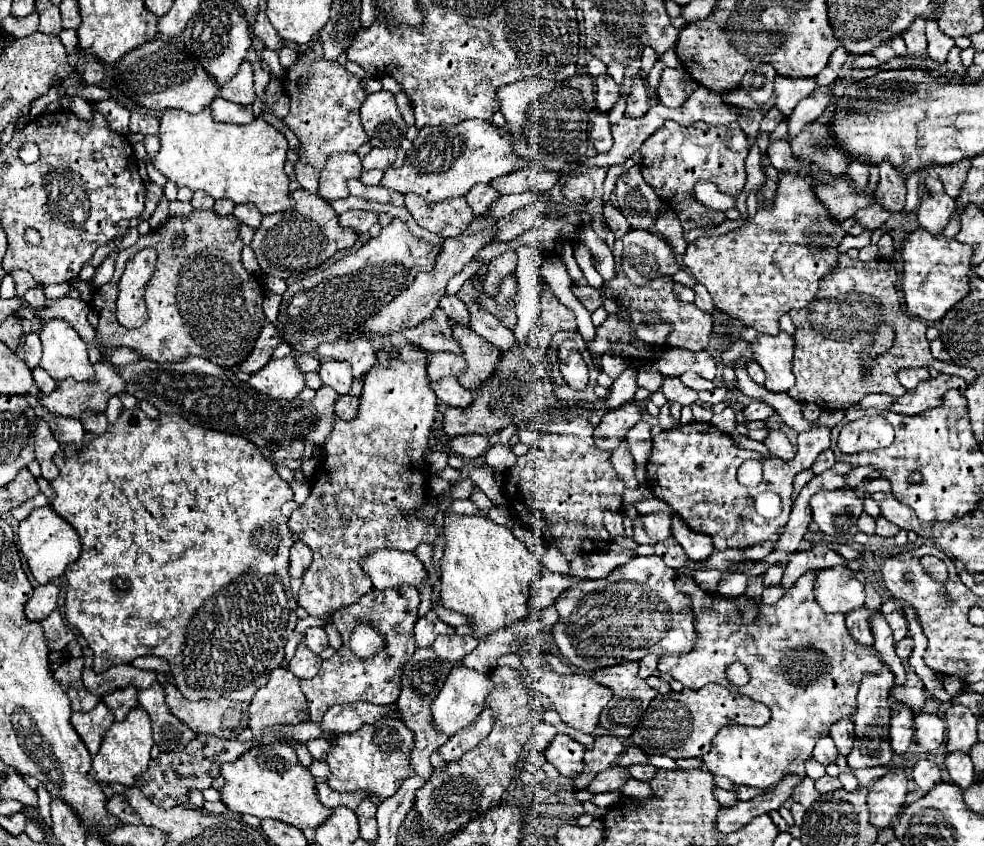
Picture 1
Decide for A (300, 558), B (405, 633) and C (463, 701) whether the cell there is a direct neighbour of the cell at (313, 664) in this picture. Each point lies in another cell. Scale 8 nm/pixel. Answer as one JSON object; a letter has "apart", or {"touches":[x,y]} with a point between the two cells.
{"A":"apart","B":{"touches":[313,676]},"C":"apart"}

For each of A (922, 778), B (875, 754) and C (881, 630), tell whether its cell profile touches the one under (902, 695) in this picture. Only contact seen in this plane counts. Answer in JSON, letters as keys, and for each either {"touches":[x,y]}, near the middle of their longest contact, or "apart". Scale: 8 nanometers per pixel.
{"A":"apart","B":{"touches":[889,693]},"C":{"touches":[905,679]}}

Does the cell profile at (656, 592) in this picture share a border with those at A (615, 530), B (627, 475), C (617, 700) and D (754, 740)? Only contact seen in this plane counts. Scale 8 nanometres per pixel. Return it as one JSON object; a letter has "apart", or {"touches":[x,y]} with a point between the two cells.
{"A":"apart","B":"apart","C":{"touches":[612,665]},"D":{"touches":[692,621]}}

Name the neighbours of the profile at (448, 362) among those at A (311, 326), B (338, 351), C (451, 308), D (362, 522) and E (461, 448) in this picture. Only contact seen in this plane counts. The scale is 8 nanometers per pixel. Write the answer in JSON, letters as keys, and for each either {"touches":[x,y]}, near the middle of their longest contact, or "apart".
{"A":"apart","B":"apart","C":"apart","D":{"touches":[426,368]},"E":"apart"}

